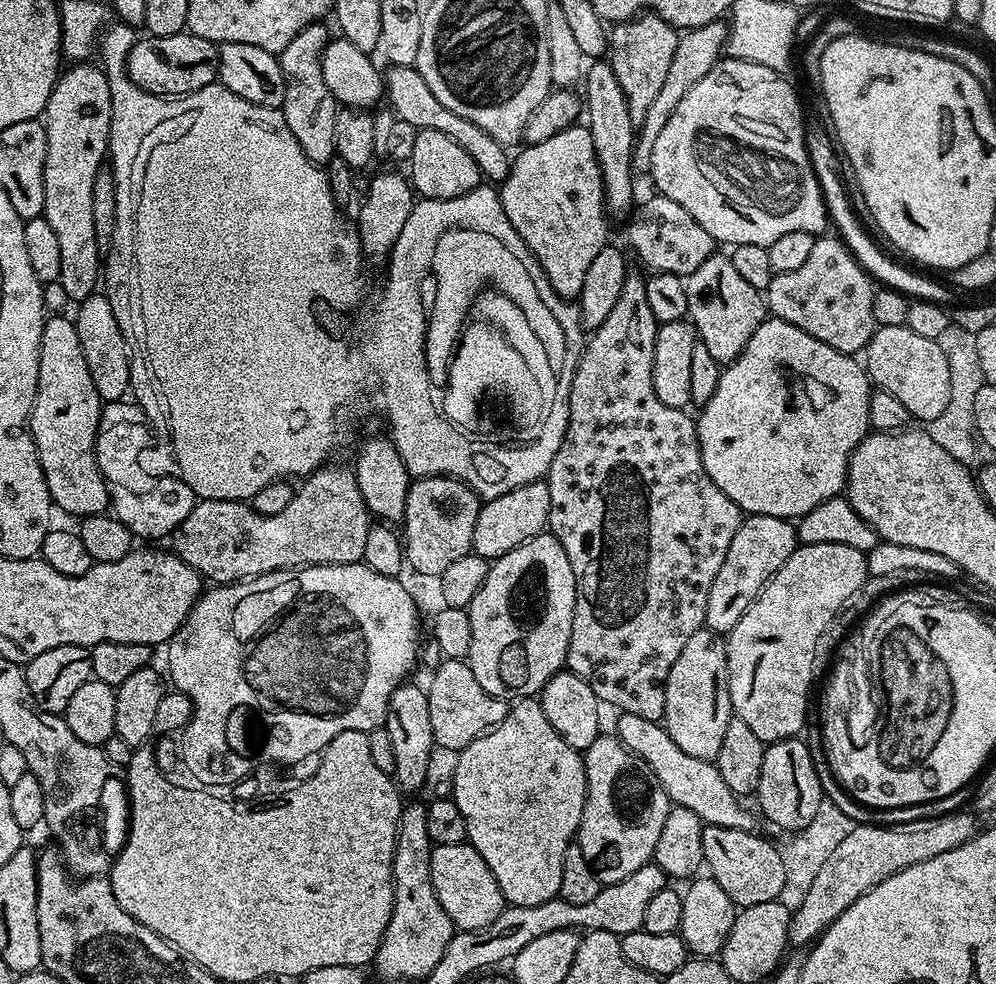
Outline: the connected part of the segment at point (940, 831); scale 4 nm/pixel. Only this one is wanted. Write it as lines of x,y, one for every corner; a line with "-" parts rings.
957,810
946,815
919,819
918,822
878,827
857,825
855,830
830,853
818,871
808,893
798,909
792,912
788,924
788,940
793,946
813,943
825,929
839,918
862,894
878,882
918,862
929,861
947,850
957,849
972,840
978,831
975,815
968,810

